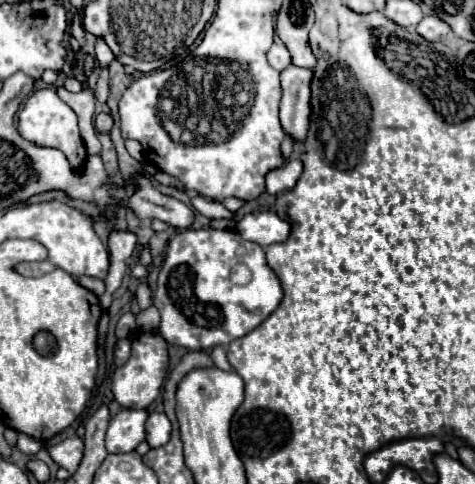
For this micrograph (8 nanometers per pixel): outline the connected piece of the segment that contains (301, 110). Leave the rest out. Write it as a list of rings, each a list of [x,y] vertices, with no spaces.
[[[287,67],[281,71],[281,107],[279,119],[283,131],[293,139],[303,143],[307,139],[311,123],[311,79],[313,71],[303,67]]]

